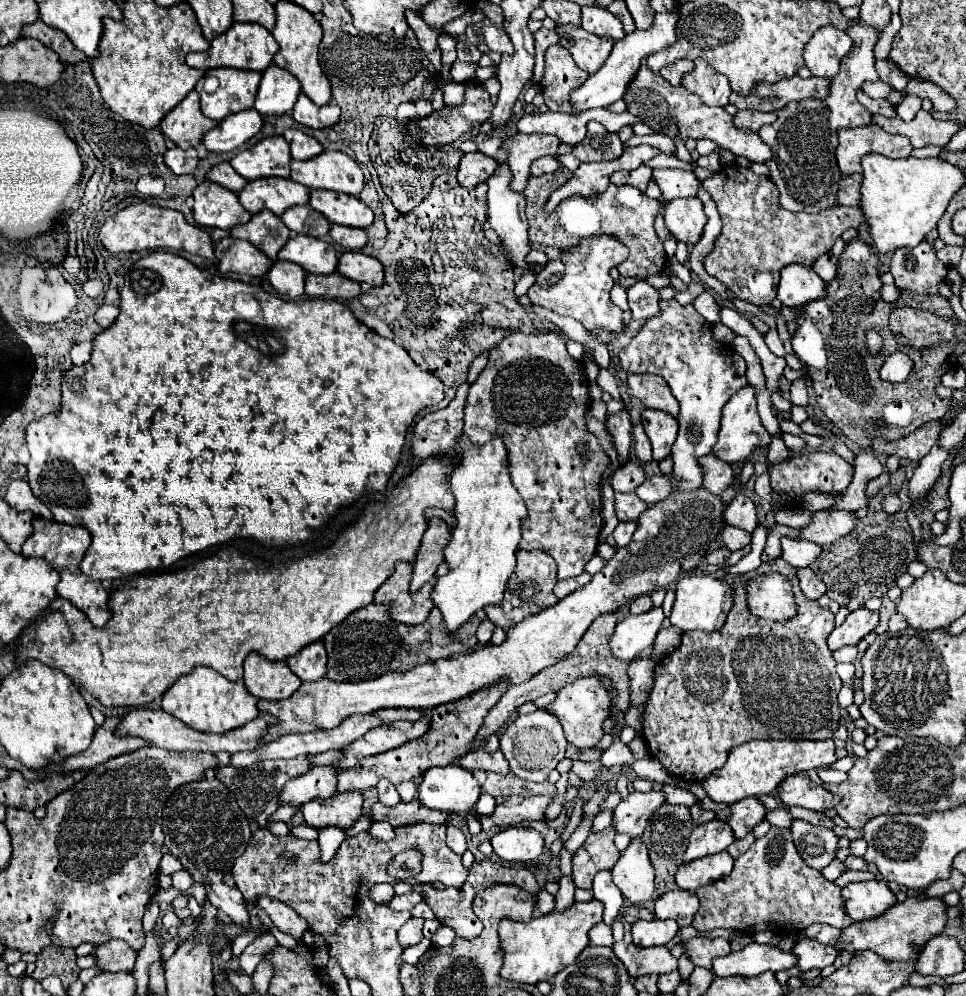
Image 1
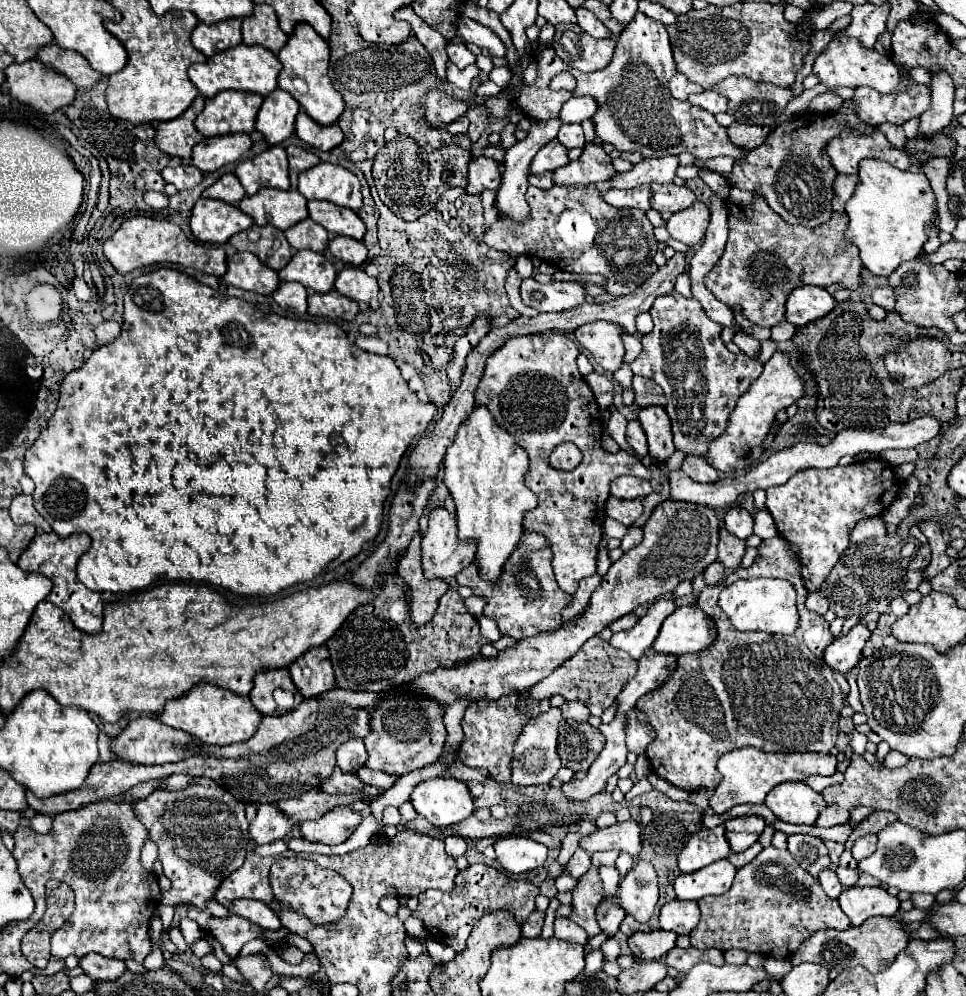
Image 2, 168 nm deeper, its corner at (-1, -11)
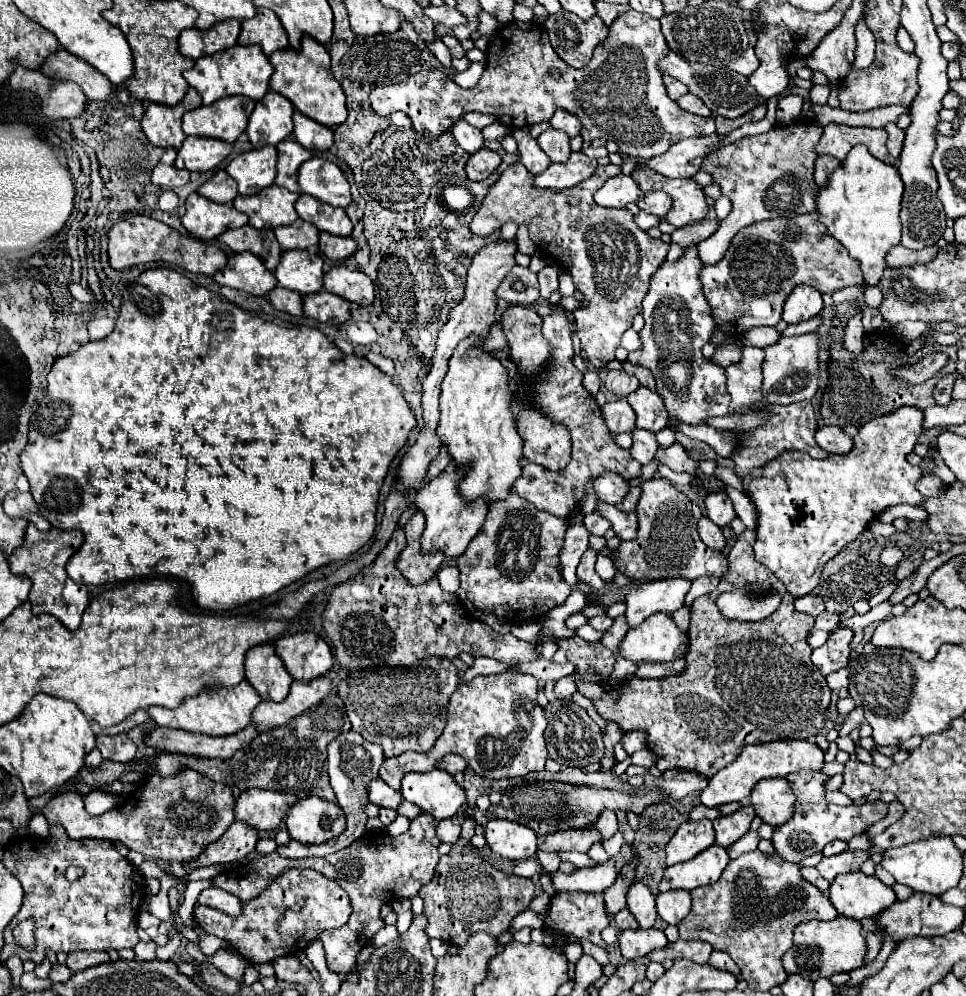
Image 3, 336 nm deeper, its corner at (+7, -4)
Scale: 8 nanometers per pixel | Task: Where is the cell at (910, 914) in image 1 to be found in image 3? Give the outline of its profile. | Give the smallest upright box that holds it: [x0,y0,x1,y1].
[782,916,868,980]

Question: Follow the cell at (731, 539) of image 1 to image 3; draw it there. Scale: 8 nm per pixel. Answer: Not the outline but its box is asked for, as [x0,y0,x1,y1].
[698,516,726,552]

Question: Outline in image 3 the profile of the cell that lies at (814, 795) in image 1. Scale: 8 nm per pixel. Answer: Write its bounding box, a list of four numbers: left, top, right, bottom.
[750,778,794,826]

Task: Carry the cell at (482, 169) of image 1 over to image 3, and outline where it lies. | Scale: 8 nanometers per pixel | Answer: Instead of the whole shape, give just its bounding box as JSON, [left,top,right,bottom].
[466,148,500,182]

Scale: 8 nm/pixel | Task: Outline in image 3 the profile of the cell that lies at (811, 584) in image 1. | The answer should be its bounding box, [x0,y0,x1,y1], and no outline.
[794,594,824,616]

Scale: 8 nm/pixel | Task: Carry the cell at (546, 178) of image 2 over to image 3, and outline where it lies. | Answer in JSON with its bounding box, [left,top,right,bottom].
[512,128,550,176]

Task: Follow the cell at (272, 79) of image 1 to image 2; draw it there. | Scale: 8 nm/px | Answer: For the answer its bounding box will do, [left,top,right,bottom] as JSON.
[256,91,300,145]

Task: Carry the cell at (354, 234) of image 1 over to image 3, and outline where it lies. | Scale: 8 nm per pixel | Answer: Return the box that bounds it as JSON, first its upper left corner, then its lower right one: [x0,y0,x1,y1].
[318,232,358,260]

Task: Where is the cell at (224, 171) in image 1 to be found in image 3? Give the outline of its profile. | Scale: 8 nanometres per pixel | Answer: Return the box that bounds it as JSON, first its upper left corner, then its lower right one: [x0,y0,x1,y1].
[198,170,238,202]

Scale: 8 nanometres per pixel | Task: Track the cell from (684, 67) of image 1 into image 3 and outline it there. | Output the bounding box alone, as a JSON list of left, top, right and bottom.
[664,76,688,100]

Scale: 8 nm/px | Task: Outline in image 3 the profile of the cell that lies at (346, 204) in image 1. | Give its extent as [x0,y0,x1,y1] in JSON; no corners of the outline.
[296,194,352,236]

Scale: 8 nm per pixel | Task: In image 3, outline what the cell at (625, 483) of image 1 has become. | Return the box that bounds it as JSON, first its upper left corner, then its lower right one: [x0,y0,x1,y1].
[594,472,630,504]

